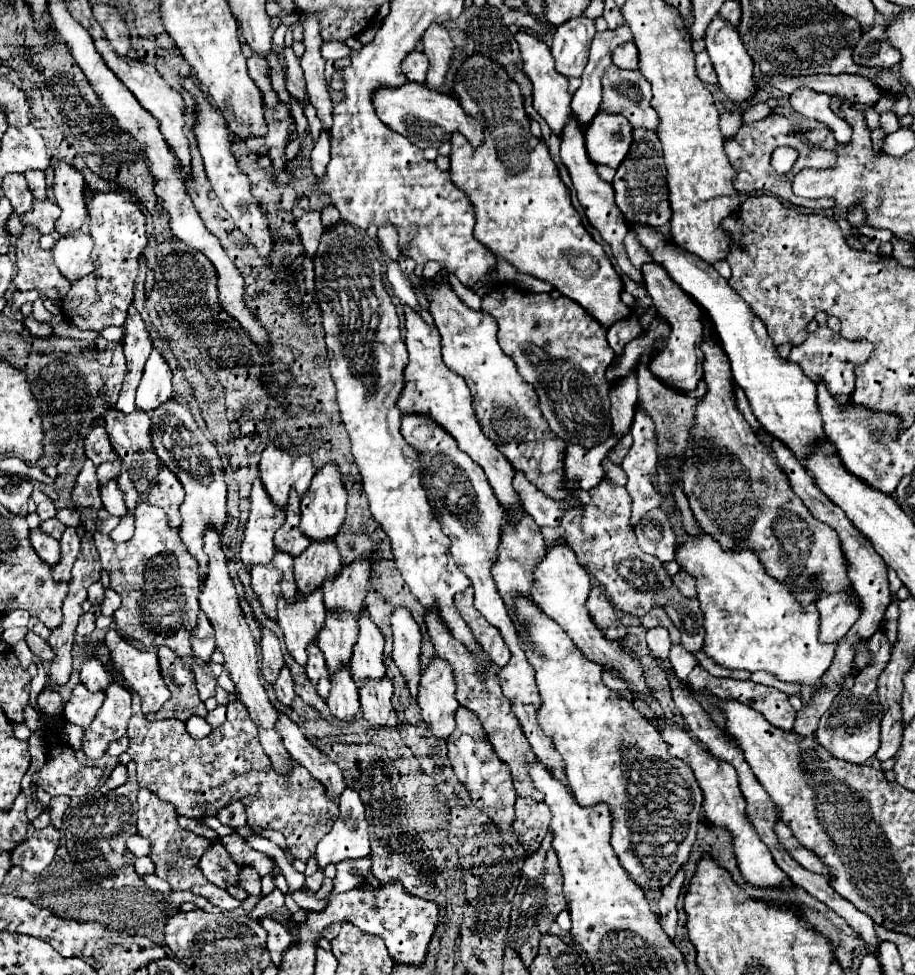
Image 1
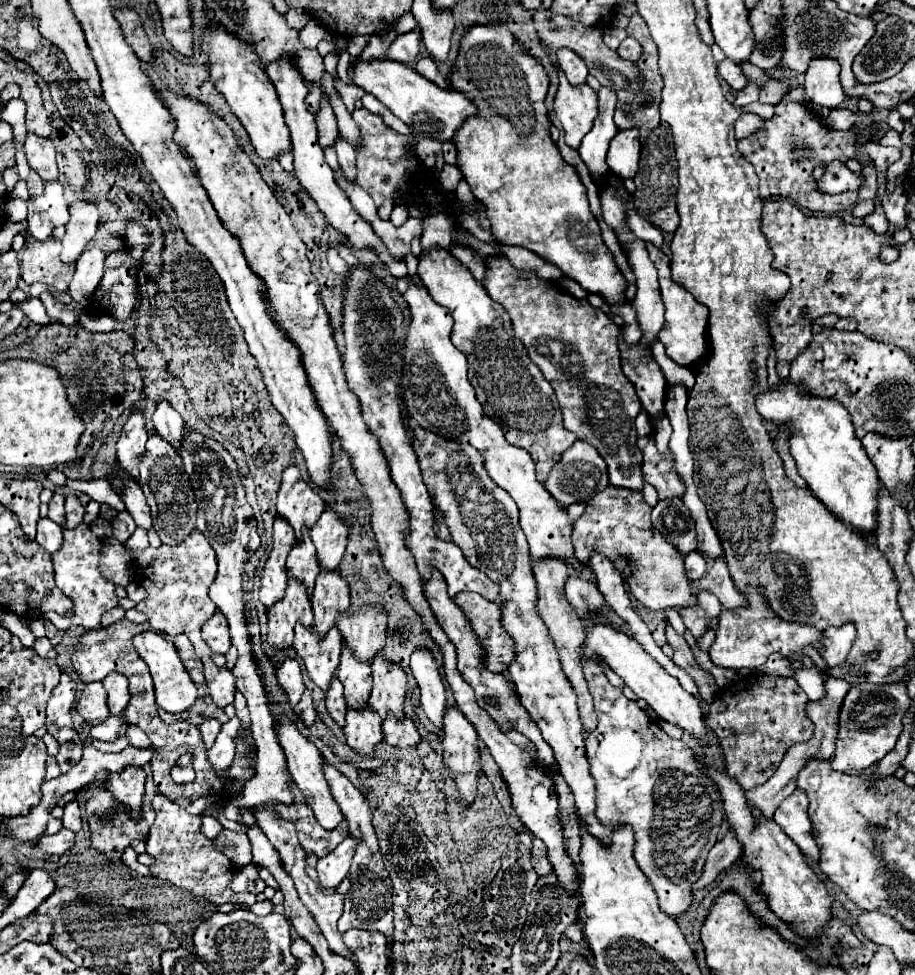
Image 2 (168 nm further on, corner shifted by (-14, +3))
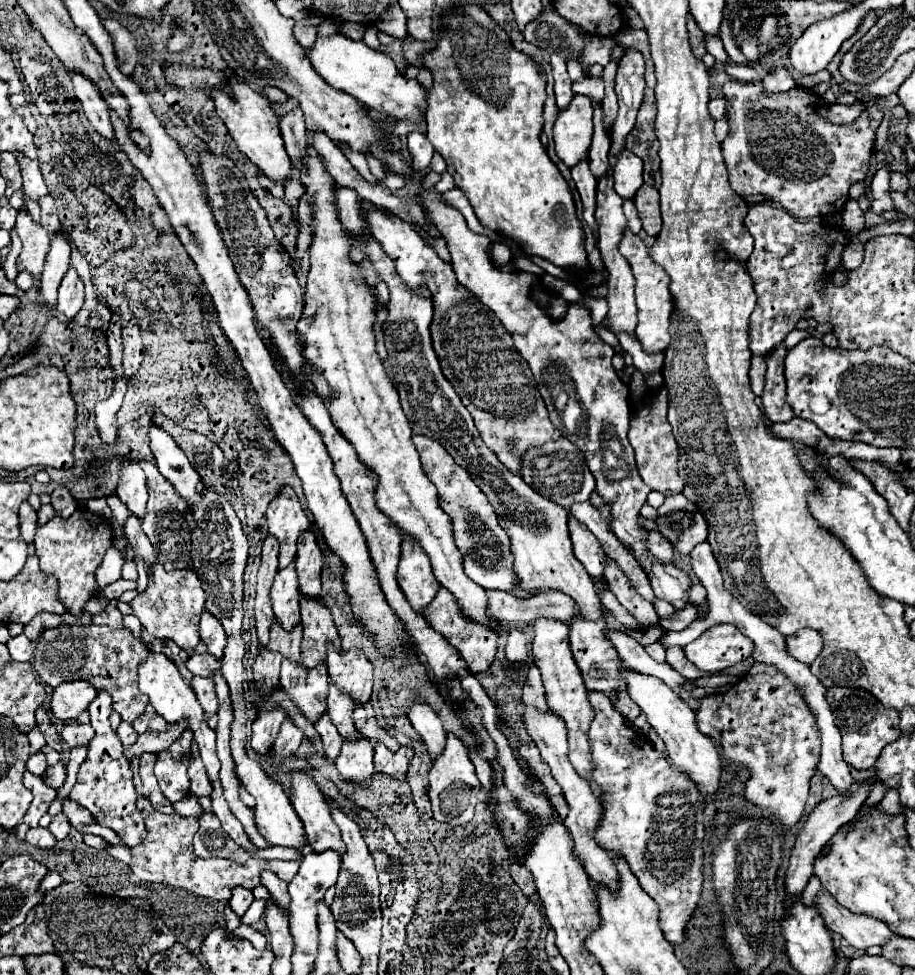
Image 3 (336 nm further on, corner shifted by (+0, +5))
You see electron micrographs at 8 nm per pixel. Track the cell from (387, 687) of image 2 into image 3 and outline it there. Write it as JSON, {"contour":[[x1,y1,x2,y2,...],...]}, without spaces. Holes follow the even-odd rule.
{"contour":[[370,700,362,702,362,704,356,704,354,722,356,722,356,728,362,736,366,736,374,742,384,742,392,752,400,748,398,740,384,726,378,724,378,718,376,718,376,712,374,712,374,706,372,706]]}

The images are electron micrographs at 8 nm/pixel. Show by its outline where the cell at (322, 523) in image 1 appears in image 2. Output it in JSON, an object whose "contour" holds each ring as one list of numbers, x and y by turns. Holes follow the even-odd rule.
{"contour":[[332,508,324,510,316,526,310,530,310,538,316,546,318,566,322,570,338,570,338,564,346,550,348,530]]}

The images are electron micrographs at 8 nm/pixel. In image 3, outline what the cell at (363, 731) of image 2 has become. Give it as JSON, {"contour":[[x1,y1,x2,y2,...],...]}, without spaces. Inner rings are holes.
{"contour":[[358,736,342,744,342,750,334,762,342,778,368,786,370,776,374,774,372,754,374,754,374,742]]}

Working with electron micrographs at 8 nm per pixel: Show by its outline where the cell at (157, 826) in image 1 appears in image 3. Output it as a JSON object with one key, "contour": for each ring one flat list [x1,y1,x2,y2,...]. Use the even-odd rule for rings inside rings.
{"contour":[[144,796,138,798,138,810,144,816,148,836,142,844,130,848,130,852,132,852,130,868,144,882,160,882,166,886,183,888,192,894,210,898,210,900,230,900,230,896,232,896,230,890,234,886,244,886,244,888,252,890,258,884,258,874,264,870,274,872,288,883,299,870,300,862,296,860,263,860,254,856,244,864,236,864,236,862,230,862,224,858,198,858,192,850,192,838,198,830,196,818,184,818,176,812,160,814,154,810,154,806,150,806,150,800]]}

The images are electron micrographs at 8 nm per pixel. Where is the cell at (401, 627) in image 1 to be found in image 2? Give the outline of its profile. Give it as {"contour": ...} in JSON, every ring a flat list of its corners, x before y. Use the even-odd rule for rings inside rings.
{"contour":[[416,650,410,660,412,674,420,688,420,706,430,722,442,730,446,714,446,688,440,680,434,656,428,650]]}

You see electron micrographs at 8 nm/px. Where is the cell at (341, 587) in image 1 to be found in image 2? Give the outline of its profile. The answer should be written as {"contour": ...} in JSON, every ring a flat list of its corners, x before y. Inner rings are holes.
{"contour":[[376,608,350,612,348,616,344,616,344,620,336,620,336,628,340,630,344,644,350,648,354,658,360,660,360,662,372,662,374,656,384,650,384,644,386,644,386,616]]}

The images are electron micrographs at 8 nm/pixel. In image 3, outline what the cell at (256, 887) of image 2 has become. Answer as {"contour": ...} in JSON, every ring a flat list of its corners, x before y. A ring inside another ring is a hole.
{"contour":[[234,886,234,888,232,888,230,906,232,906,232,910,234,910,238,916,242,916,242,914,248,910,248,906,252,904,252,900,254,900,252,890,246,890,246,888,242,888,242,886]]}

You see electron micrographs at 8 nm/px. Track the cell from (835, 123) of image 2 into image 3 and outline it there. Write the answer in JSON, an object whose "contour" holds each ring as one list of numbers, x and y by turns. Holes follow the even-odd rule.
{"contour":[[858,100,852,106,844,106,844,104,830,104,826,110,826,120,832,124,850,124,854,122,864,110,864,104]]}

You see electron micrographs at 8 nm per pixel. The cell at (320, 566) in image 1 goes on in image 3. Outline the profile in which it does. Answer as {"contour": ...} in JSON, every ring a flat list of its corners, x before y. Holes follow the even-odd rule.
{"contour":[[302,598,300,600,302,612,302,664,306,668,316,666,318,662,326,660,326,642,332,642,336,648,340,646,340,638,334,626,332,612,324,606,322,598]]}

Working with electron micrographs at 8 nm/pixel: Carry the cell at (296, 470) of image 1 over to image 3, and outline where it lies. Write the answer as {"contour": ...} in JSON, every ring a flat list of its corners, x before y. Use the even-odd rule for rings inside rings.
{"contour":[[286,484,280,488,276,498,268,504,266,518,270,534,274,534,280,542,280,568,286,568,296,554,298,534,310,528,310,522,302,512,302,506,292,486]]}

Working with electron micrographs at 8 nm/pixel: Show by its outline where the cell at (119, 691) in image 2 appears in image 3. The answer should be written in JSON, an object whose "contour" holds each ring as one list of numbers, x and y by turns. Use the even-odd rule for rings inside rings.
{"contour":[[98,692,96,700,88,708,90,724,96,730,96,736,90,742,88,758,82,762,82,766,78,770,78,780,70,792,70,800,78,802,86,810,90,810,98,824,112,828,126,842,126,846,132,848,132,846,138,846,146,838,146,826,144,826,142,814,136,808,138,794,132,784,130,762,124,758,122,742,118,742,118,736,110,728,110,722,108,722,110,712,112,712,110,694]]}

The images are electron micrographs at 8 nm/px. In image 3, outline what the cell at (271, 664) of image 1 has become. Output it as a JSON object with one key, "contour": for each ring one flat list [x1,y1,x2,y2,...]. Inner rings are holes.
{"contour":[[280,706,260,710,260,714,256,716,256,720,252,724,252,740,250,740,250,746,256,752,268,752,272,748,284,716,286,716,286,712]]}

